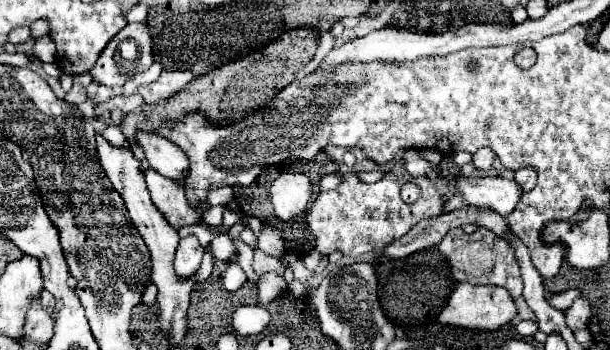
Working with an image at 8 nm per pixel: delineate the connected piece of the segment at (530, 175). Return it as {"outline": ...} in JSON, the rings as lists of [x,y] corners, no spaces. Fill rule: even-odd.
{"outline":[[[525,167],[525,169],[519,169],[517,173],[515,173],[515,181],[519,183],[519,185],[523,185],[523,191],[531,191],[533,187],[535,187],[535,183],[537,183],[537,173],[535,173],[535,169],[531,167]]]}

